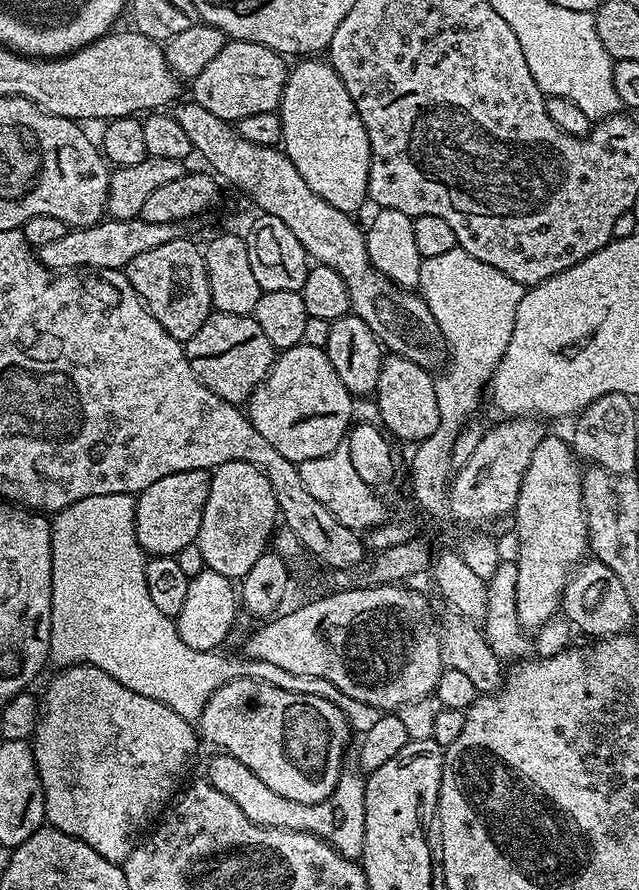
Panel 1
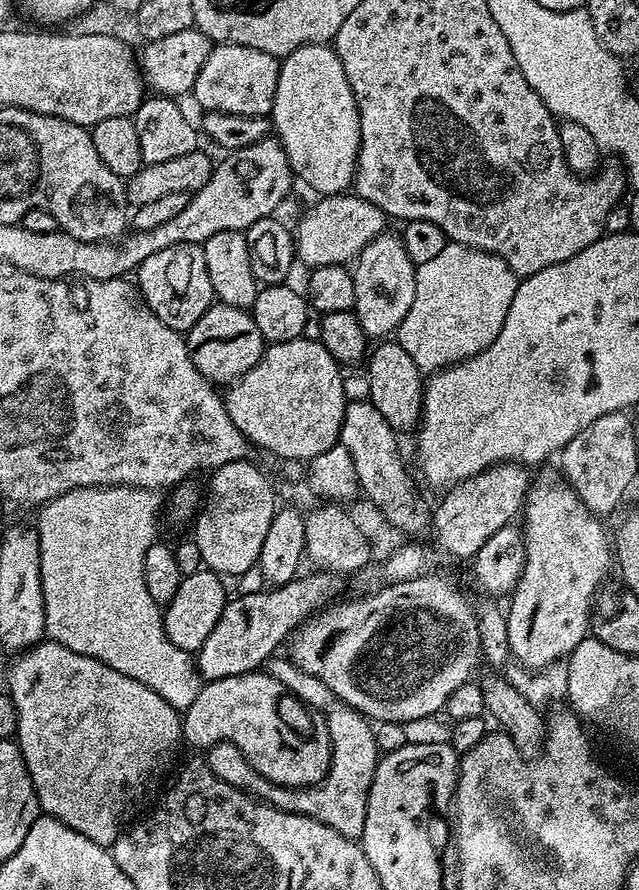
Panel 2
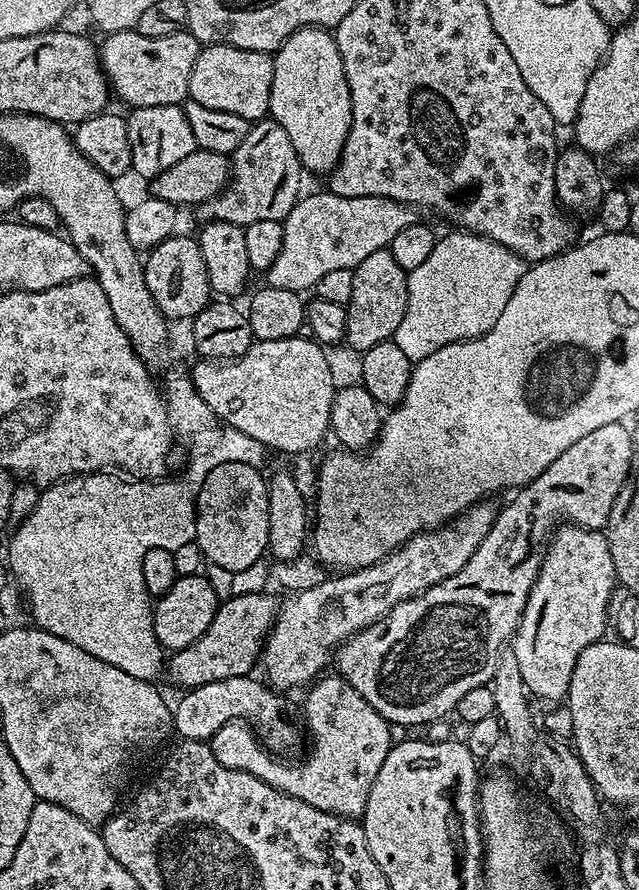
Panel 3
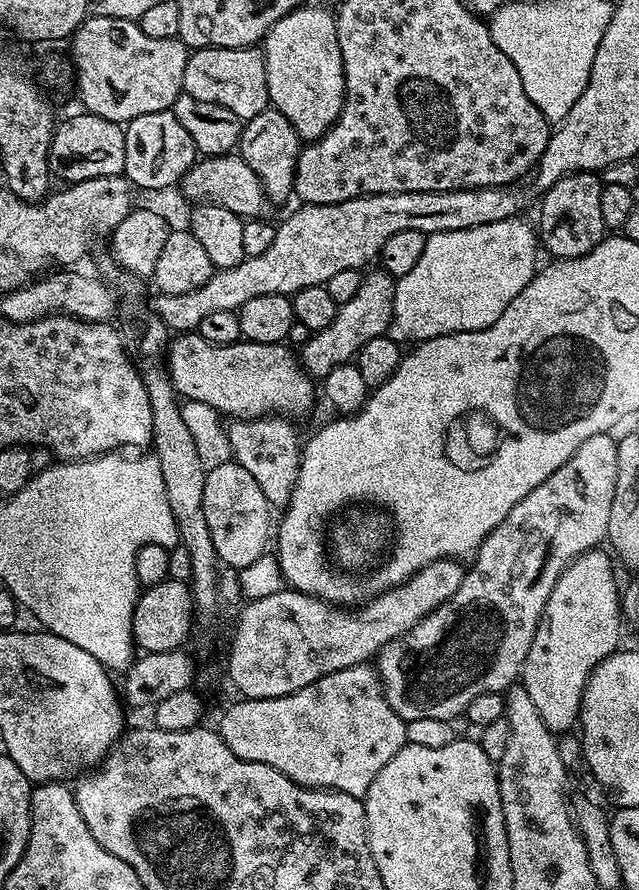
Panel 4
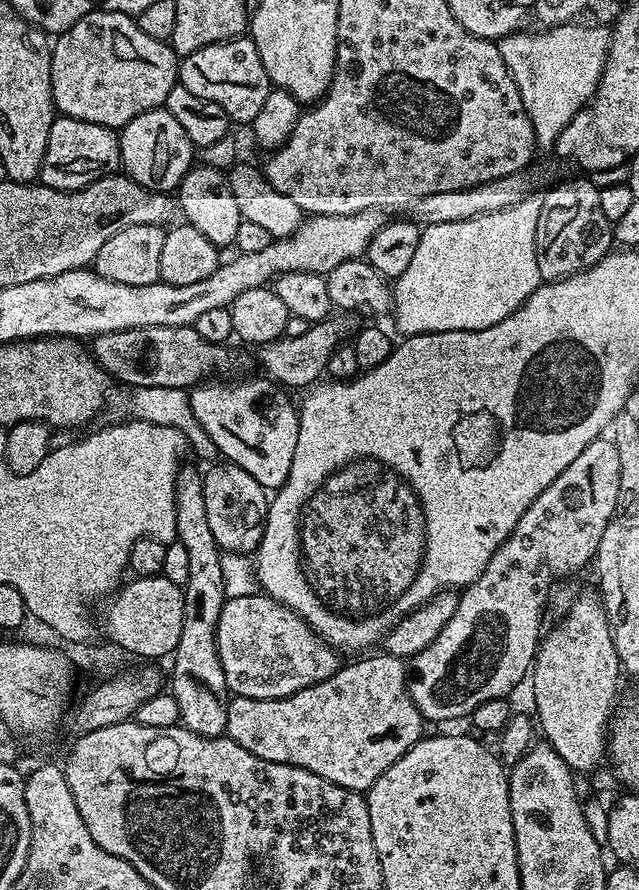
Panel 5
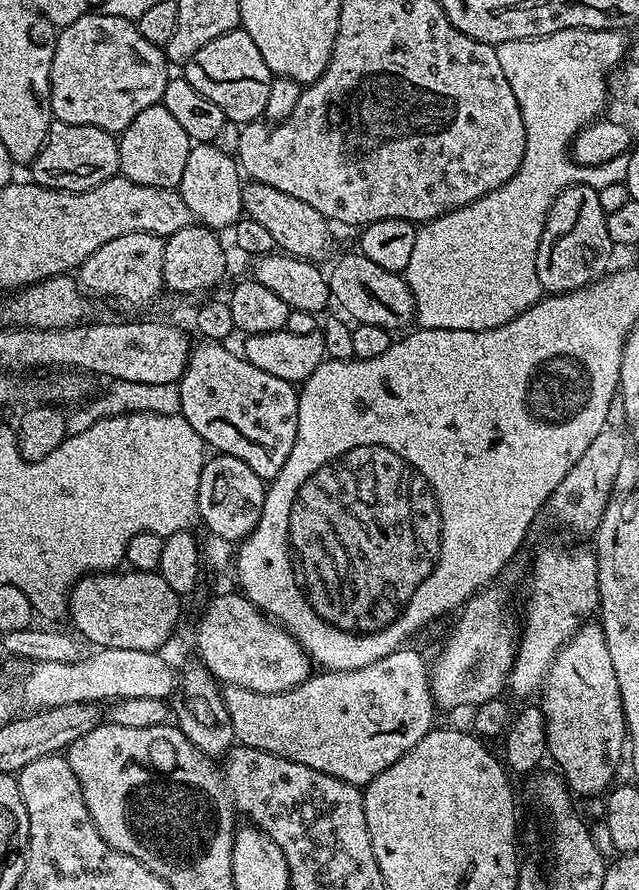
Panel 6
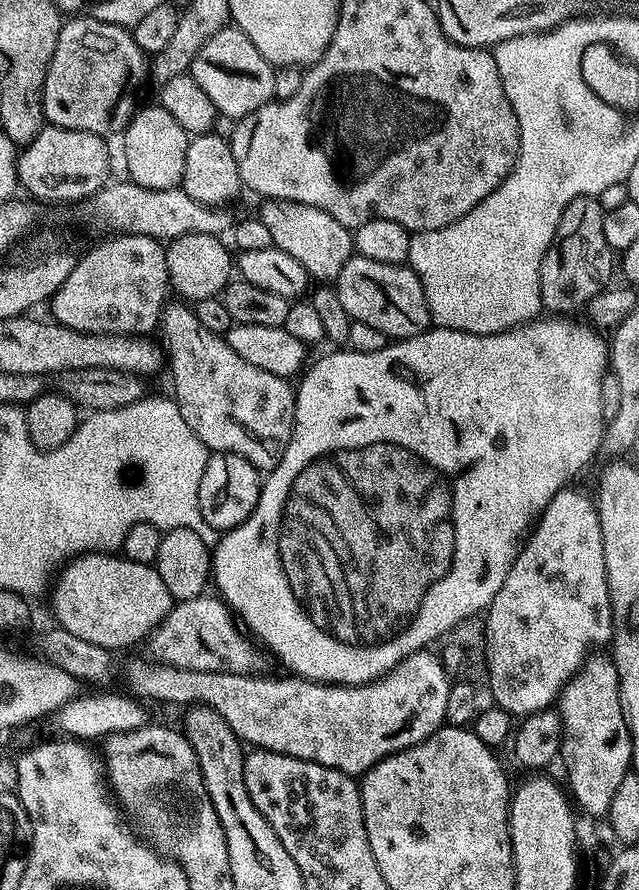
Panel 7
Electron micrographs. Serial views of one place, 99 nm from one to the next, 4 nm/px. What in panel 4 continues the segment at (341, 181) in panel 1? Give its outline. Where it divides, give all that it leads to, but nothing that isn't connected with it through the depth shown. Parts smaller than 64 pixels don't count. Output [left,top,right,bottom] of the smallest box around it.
[262,6,344,142]

